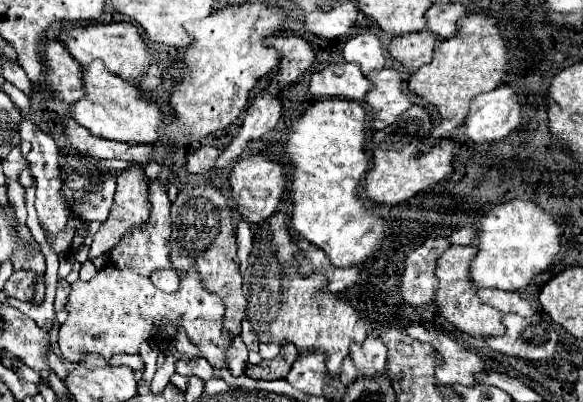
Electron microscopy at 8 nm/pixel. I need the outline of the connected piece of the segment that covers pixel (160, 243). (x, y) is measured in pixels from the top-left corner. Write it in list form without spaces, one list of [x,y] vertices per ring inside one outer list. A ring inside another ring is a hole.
[[[166,157],[160,177],[156,181],[150,181],[152,211],[150,211],[150,221],[148,221],[146,229],[142,229],[142,231],[136,229],[132,233],[126,233],[122,237],[122,241],[112,249],[112,257],[110,257],[108,265],[104,269],[100,269],[94,279],[72,283],[72,291],[70,291],[70,297],[68,297],[68,303],[66,303],[68,319],[66,319],[66,323],[62,325],[62,329],[58,333],[58,347],[60,347],[60,353],[62,353],[64,359],[68,359],[72,363],[80,363],[90,353],[102,355],[104,359],[112,359],[118,353],[138,353],[138,347],[142,343],[152,343],[152,341],[158,347],[168,347],[170,339],[164,335],[164,325],[162,325],[162,321],[166,321],[176,331],[182,327],[186,337],[192,341],[192,345],[198,347],[202,357],[214,369],[228,369],[226,351],[232,347],[232,337],[222,327],[222,313],[226,311],[226,307],[224,307],[224,301],[216,293],[210,293],[206,289],[206,285],[202,285],[202,277],[200,277],[196,265],[190,267],[186,273],[178,271],[180,289],[176,293],[160,291],[158,287],[154,287],[154,283],[150,279],[150,275],[154,271],[172,267],[172,261],[170,261],[170,239],[168,239],[170,233],[172,233],[172,221],[170,221],[170,199],[166,195],[168,177],[170,177],[170,165],[172,165],[172,159]]]

